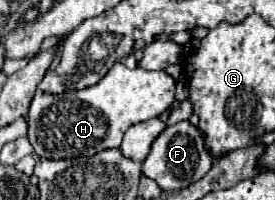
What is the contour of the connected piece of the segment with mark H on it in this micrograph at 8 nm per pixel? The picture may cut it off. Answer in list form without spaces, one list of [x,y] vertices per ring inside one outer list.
[[[117,62],[103,80],[95,86],[63,92],[63,94],[45,94],[37,92],[27,120],[29,132],[27,138],[41,158],[75,158],[75,156],[93,156],[107,148],[119,148],[125,130],[133,124],[161,116],[175,102],[175,80],[165,70],[129,70],[125,64]]]

